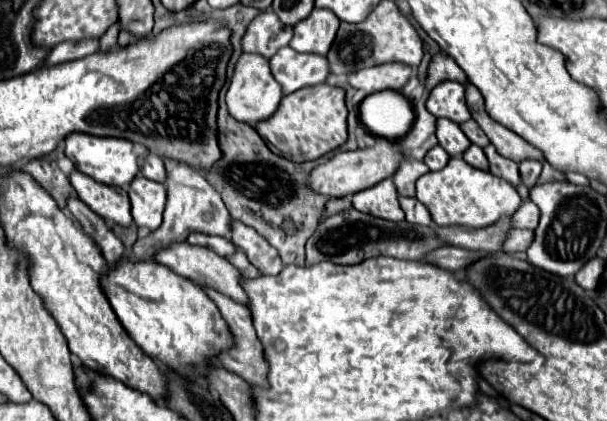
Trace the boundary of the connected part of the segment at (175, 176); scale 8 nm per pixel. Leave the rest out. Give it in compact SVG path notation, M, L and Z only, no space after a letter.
M163 159L165 169L167 169L167 215L163 213L163 225L157 231L151 231L149 235L141 237L135 241L133 245L133 255L129 259L137 261L137 259L153 259L151 257L151 249L155 249L155 245L163 245L163 241L185 241L189 233L193 231L201 231L207 235L219 235L219 237L227 237L231 239L231 215L227 213L227 207L223 205L219 193L215 193L215 189L211 189L211 185L207 185L205 177L191 165L185 165L181 161L175 159Z

